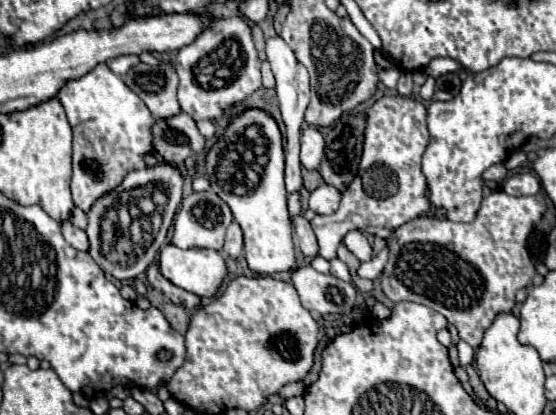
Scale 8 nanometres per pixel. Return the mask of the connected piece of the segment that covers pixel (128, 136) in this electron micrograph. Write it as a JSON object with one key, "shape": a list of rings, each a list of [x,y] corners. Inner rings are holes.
{"shape":[[[99,64],[79,80],[65,84],[57,98],[73,128],[73,202],[87,212],[103,194],[117,188],[131,170],[147,166],[143,158],[153,152],[151,126],[155,118],[145,102],[107,64]]]}

